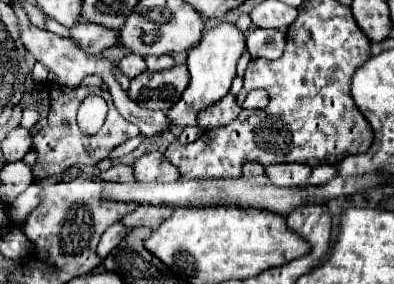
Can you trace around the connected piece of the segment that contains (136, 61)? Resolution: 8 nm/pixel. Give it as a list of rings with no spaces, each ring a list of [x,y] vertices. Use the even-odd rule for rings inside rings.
[[[131,53],[131,55],[125,55],[121,61],[119,61],[119,71],[123,73],[123,75],[127,75],[129,79],[133,79],[133,77],[137,77],[137,75],[141,75],[143,71],[147,71],[147,65],[145,65],[145,61],[139,57],[139,55],[135,55],[135,53]]]

